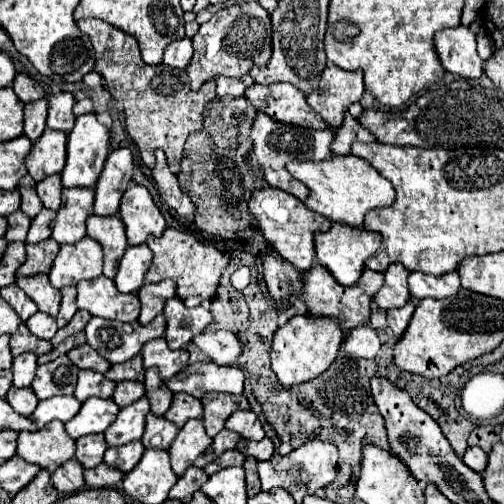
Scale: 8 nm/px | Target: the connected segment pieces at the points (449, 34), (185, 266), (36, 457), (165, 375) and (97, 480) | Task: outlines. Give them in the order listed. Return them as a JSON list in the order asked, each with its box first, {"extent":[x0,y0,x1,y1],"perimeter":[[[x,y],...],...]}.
[{"extent":[434,26,484,78],"perimeter":[[[468,26],[436,32],[434,44],[444,70],[462,78],[480,78],[484,60],[476,52],[476,34]]]},{"extent":[146,228,230,308],"perimeter":[[[166,228],[160,238],[148,238],[146,244],[154,252],[154,260],[146,274],[146,282],[160,282],[160,280],[172,278],[178,284],[176,294],[184,300],[184,304],[188,308],[200,306],[202,302],[214,298],[220,276],[230,262],[228,254],[222,254],[214,246],[206,246],[206,244],[198,242],[194,236],[180,232],[176,228]]]},{"extent":[18,420,76,472],"perimeter":[[[52,420],[36,432],[20,432],[18,436],[18,456],[50,472],[74,458],[74,450],[76,442],[66,434],[60,420]]]},{"extent":[142,338,188,380],"perimeter":[[[164,338],[150,340],[142,346],[142,358],[144,366],[156,366],[160,370],[160,378],[168,380],[176,372],[180,372],[188,364],[188,352],[186,350],[172,350],[168,348]]]},{"extent":[84,464,124,488],"perimeter":[[[100,464],[96,468],[90,468],[90,470],[84,470],[84,480],[86,480],[86,486],[90,488],[114,488],[122,482],[124,478],[124,472],[122,470],[116,470],[108,464]]]}]

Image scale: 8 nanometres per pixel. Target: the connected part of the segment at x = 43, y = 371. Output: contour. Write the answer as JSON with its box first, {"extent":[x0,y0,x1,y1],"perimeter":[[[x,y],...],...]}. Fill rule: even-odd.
{"extent":[32,356,80,400],"perimeter":[[[60,356],[48,364],[38,366],[32,390],[40,400],[52,398],[56,394],[74,394],[80,368],[70,362],[68,356]]]}

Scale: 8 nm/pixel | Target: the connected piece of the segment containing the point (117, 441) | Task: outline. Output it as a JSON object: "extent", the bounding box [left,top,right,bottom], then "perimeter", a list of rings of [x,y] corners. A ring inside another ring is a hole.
{"extent":[104,396,150,446],"perimeter":[[[146,396],[134,404],[120,410],[114,424],[104,432],[108,446],[122,446],[132,440],[140,440],[146,426],[146,414],[150,412],[150,402]]]}

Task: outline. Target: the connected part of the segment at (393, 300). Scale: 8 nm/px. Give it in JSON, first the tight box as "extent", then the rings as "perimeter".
{"extent":[374,264,412,310],"perimeter":[[[390,264],[384,276],[386,276],[384,286],[380,294],[374,296],[374,302],[378,304],[380,310],[402,308],[406,302],[412,300],[410,290],[408,290],[408,270],[404,270],[404,266]]]}

